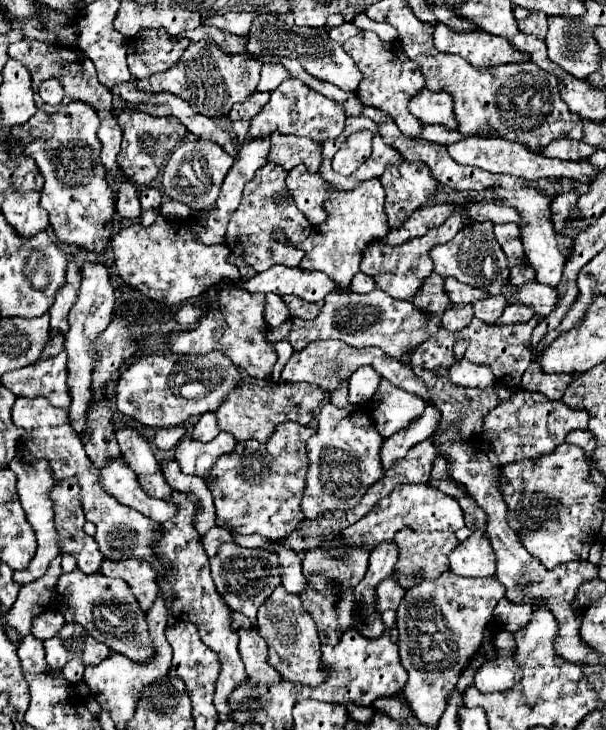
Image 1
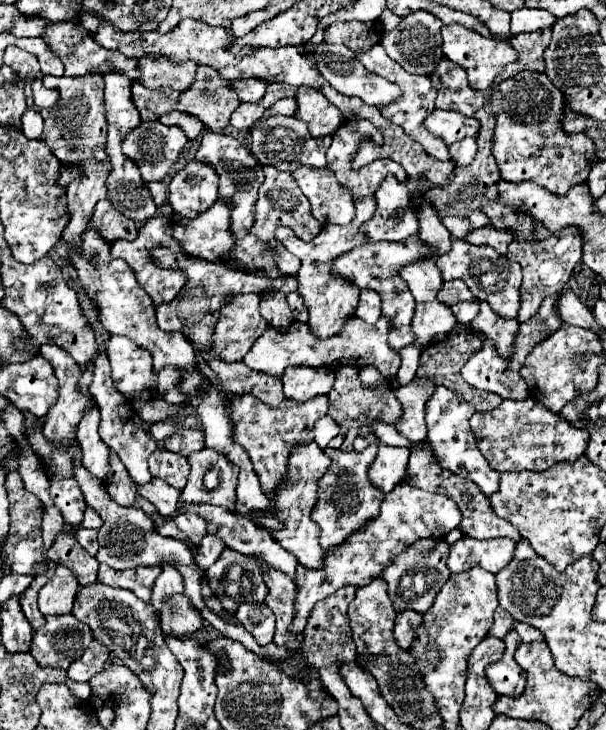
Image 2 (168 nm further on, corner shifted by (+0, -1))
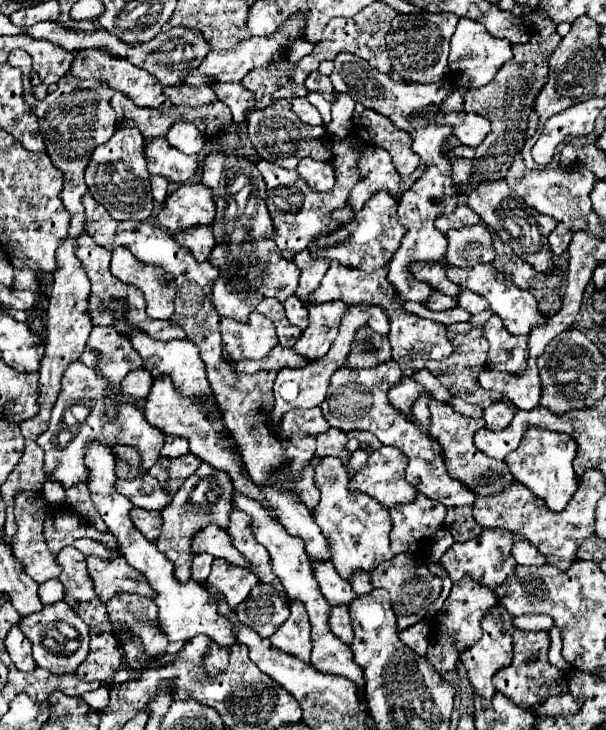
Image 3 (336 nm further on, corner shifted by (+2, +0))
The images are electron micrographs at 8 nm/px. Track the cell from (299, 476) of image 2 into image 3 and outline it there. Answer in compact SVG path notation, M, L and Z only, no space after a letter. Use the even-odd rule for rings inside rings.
M317 562L313 566L313 570L315 570L315 578L321 586L321 592L331 606L349 606L357 598L351 584L347 580L339 578L339 574L331 566L331 562Z

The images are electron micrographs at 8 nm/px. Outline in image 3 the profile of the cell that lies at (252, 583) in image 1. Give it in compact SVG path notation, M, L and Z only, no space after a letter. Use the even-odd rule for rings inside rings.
M221 558L213 562L211 574L207 578L207 590L211 594L223 596L223 600L227 602L227 606L231 606L231 610L235 610L235 606L243 602L243 598L247 598L247 594L257 584L259 584L259 578L251 570L231 566Z

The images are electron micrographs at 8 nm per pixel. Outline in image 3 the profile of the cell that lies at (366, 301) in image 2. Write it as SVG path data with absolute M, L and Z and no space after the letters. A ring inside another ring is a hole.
M369 306L369 310L371 310L369 328L375 330L377 334L387 336L387 334L389 334L389 318L387 318L387 314L385 314L379 306Z

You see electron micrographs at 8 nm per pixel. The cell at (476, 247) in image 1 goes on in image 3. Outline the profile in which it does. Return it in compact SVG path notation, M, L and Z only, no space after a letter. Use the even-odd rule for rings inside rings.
M479 264L475 268L471 268L471 270L459 270L455 266L449 266L447 276L459 288L469 288L469 290L481 294L483 298L487 298L489 304L491 304L491 310L503 320L505 328L515 336L527 336L531 332L531 328L539 326L539 322L545 322L545 316L539 312L535 296L531 292L525 292L525 290L519 290L517 286L513 286L507 276L501 276L493 268L493 264Z

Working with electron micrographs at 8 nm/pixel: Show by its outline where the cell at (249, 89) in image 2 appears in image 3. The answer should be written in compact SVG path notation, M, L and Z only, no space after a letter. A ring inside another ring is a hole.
M215 84L213 92L231 110L237 124L241 124L245 114L253 110L253 92L245 90L241 84Z

